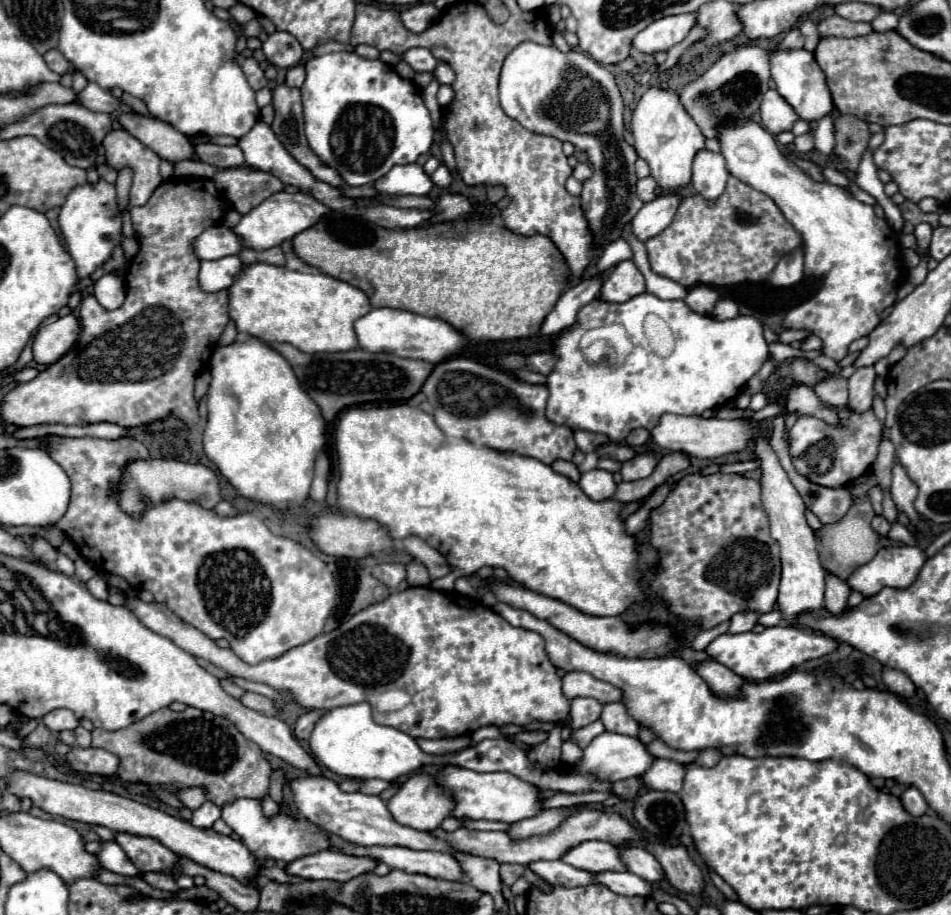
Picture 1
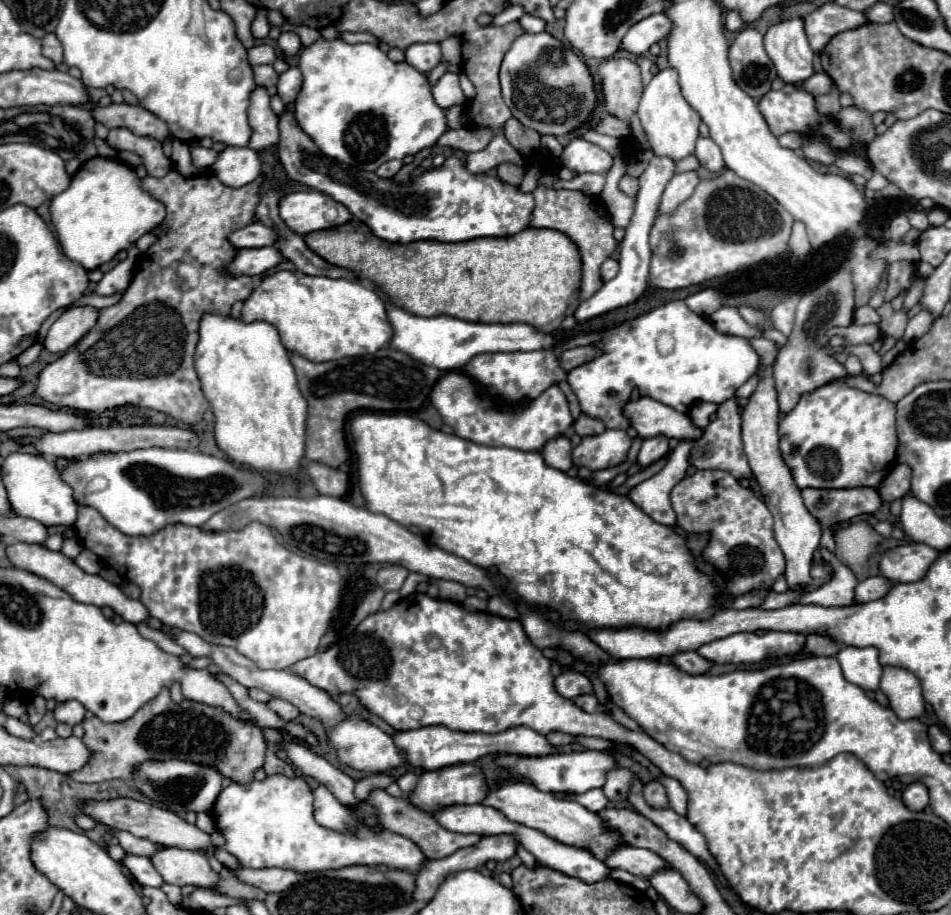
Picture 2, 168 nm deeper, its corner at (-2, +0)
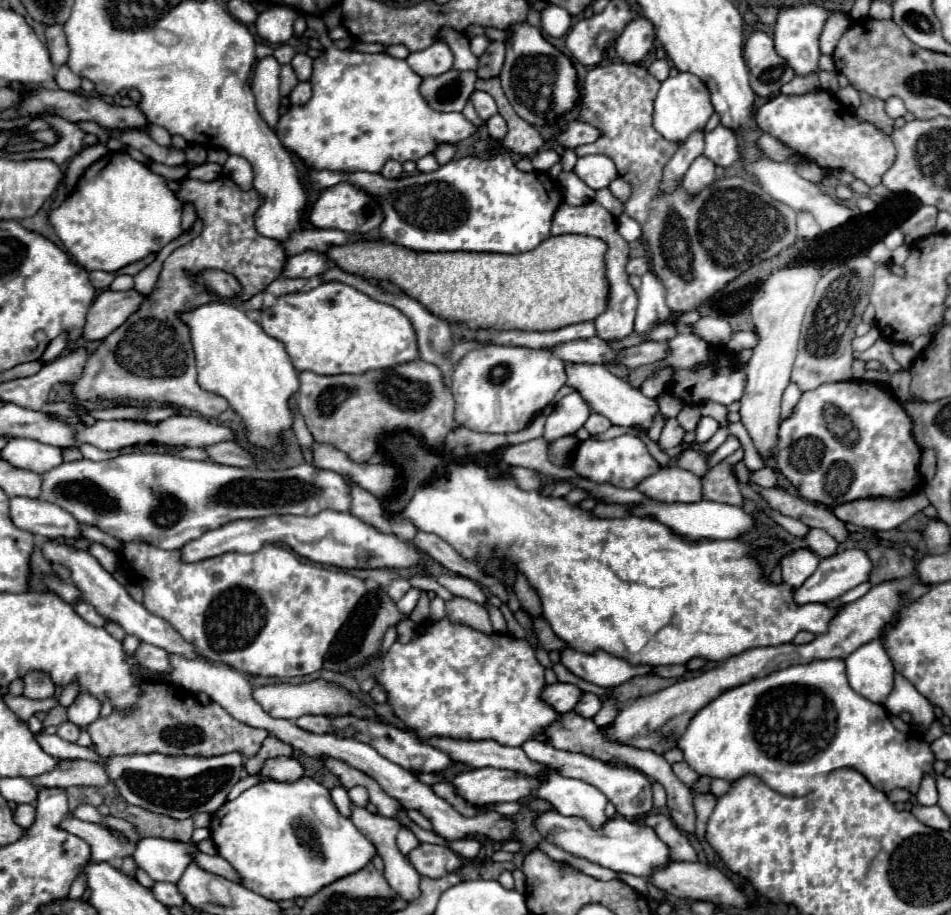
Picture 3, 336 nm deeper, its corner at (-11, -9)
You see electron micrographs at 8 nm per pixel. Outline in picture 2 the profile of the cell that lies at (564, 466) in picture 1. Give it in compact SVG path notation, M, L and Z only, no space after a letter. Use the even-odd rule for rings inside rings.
M556 435L542 449L544 463L552 469L558 469L558 471L568 471L572 467L570 453L572 453L572 443L566 435Z

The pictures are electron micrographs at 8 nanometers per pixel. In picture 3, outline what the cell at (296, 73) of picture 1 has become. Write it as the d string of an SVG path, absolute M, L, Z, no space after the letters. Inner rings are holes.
M299 82L293 88L293 92L289 94L289 102L291 102L291 106L301 106L309 100L309 96L311 96L311 84L309 82Z

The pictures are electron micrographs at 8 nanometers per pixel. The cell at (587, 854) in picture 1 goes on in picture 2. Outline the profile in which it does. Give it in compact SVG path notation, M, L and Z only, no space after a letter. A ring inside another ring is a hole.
M620 847L614 851L614 855L610 855L606 859L608 867L618 867L624 869L636 877L642 879L650 879L656 871L670 867L660 855L656 855L654 851L648 849L638 849L638 847Z

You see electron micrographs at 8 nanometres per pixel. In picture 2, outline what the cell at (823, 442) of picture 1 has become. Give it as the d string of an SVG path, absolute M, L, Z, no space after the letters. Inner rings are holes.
M832 381L832 383L826 383L824 387L818 387L810 393L804 393L798 401L798 405L788 411L786 415L782 415L782 421L780 421L780 453L782 453L782 459L784 463L788 465L788 469L792 471L792 477L794 477L794 483L804 489L804 487L818 487L818 489L846 489L846 487L874 487L878 489L880 483L884 481L884 477L888 475L888 471L892 469L894 465L894 459L896 459L896 449L898 449L898 437L896 437L896 405L890 403L888 399L884 399L882 395L872 395L872 393L866 393L866 391L860 391L856 387L850 387L846 381Z

